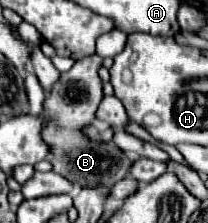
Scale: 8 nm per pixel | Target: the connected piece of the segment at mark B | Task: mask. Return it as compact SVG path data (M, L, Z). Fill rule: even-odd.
M93 54L85 60L77 60L69 72L61 74L61 80L53 86L51 94L45 100L47 124L43 130L43 138L47 144L51 144L53 172L65 176L67 180L71 180L77 186L111 188L115 182L125 178L125 174L129 172L129 168L137 156L123 154L119 148L115 148L111 144L99 146L99 142L89 142L79 132L85 124L95 120L95 110L103 98L101 78L97 74L101 66L103 66L103 58Z

